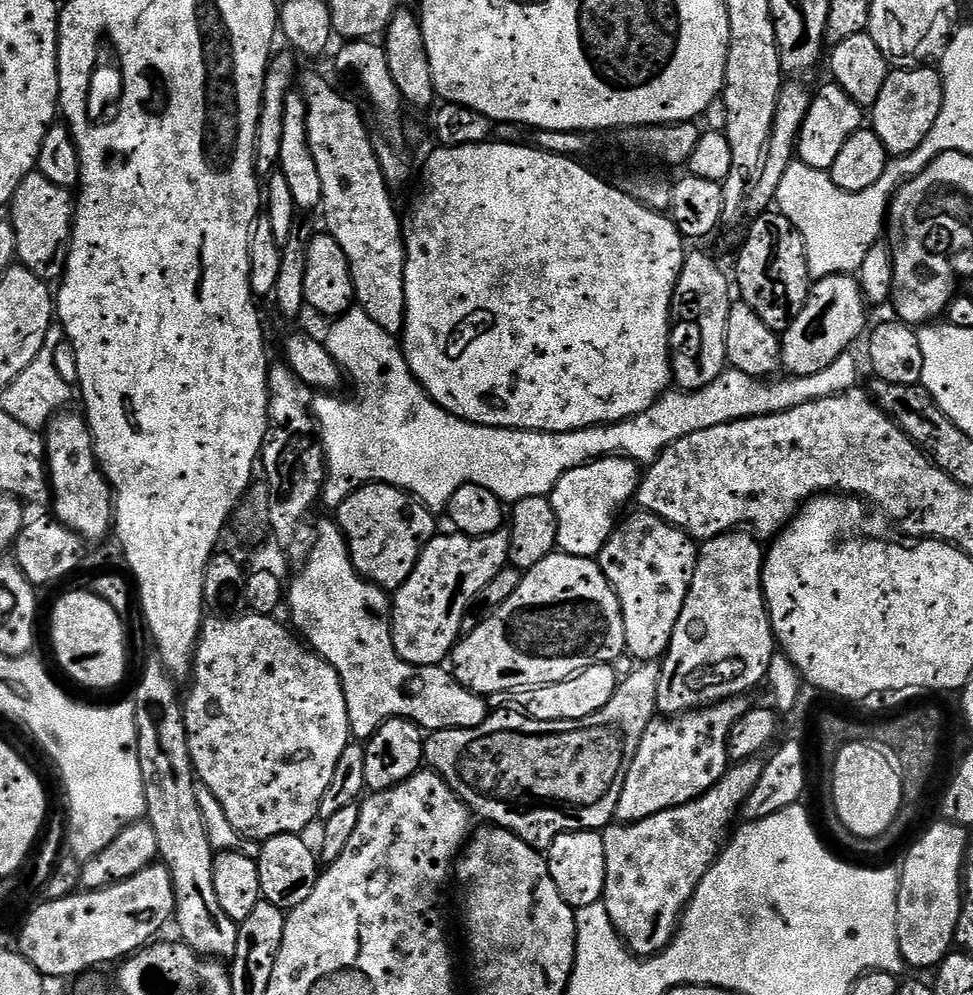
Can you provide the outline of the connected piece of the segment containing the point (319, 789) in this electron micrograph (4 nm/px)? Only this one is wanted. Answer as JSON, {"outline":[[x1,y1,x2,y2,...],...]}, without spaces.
{"outline":[[243,614,237,620,220,620,224,618,208,618,200,626,200,640,196,643,196,658,192,662,192,674,188,696,183,701,184,725,188,735,190,746,190,758,192,759,192,770,196,774,197,781,209,788,214,798,226,816,231,826,237,829,241,837,248,836,255,842,263,842,271,836,281,836,287,832,293,834,303,833,304,827,320,814,320,803,322,794,326,794,326,786,330,786,330,777,338,766,338,758,342,758,342,750,350,743,352,727,348,721,346,710,346,694,342,690,342,682,334,670,325,662,319,654,313,652,307,643,301,642,287,627,276,621,272,616,257,616,255,614]]}

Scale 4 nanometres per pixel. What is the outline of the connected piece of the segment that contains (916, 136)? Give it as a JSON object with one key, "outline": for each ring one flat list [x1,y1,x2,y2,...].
{"outline":[[932,66,919,68,896,68,889,71,886,83,882,85,882,94,878,94,878,102,870,109,870,128,878,134,882,146,893,157,904,156,930,134,934,122,938,122,938,114,944,101,944,77]]}

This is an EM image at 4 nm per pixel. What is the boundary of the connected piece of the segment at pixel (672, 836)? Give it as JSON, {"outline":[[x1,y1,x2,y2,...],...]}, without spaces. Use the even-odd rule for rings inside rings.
{"outline":[[760,756,735,761,727,774,697,800,633,824,613,822,603,829,606,882,602,903,614,930,635,956,654,956,672,941,684,909,719,858,737,823,736,816,738,820,738,813,758,786,764,765]]}

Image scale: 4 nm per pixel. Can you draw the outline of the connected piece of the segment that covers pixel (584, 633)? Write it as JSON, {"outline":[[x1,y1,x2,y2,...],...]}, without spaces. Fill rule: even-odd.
{"outline":[[557,550,551,556,542,558,542,562,538,562,538,566,534,566,529,572,521,575,518,590,514,590,514,594,510,594,510,598,506,598,506,602,502,602,502,606,491,609,485,616,488,617,485,620,481,619,473,632,461,635,460,639,456,641,456,647,450,653,450,671,456,677,456,681,485,698,493,698,492,696,498,695,499,692,515,694,522,688,533,688,543,684,562,682,576,675,576,673,586,670,586,666,612,664,616,662,620,655,623,657,626,652,624,647,626,634,622,626,622,610,618,598,614,594,610,582,602,574,599,563,587,556,572,557,570,554]]}

